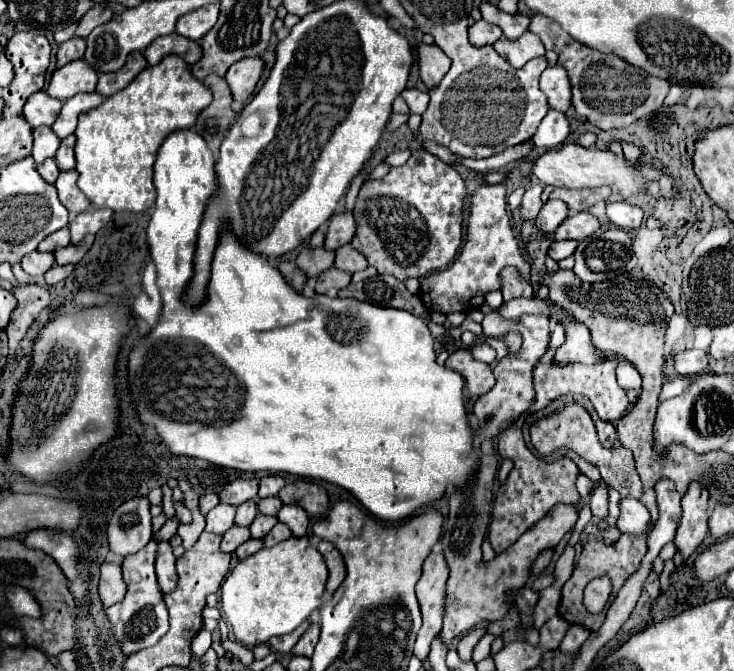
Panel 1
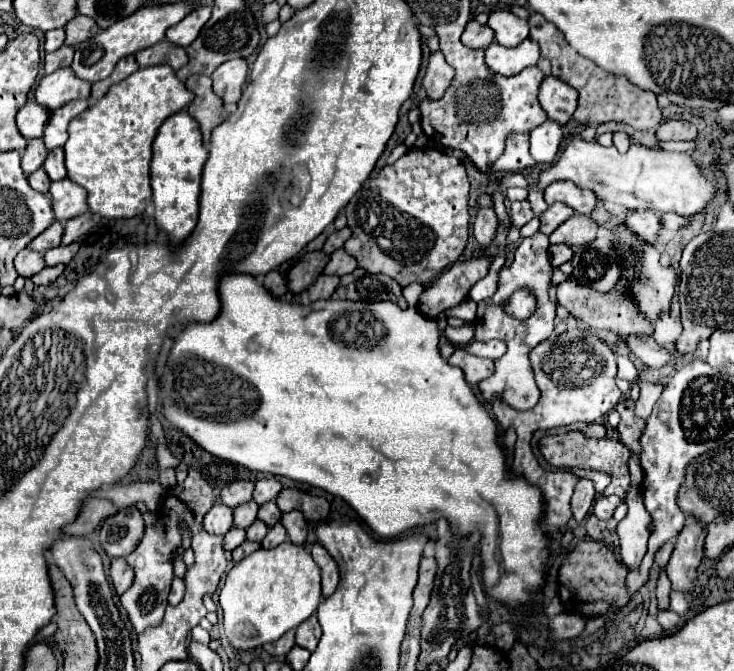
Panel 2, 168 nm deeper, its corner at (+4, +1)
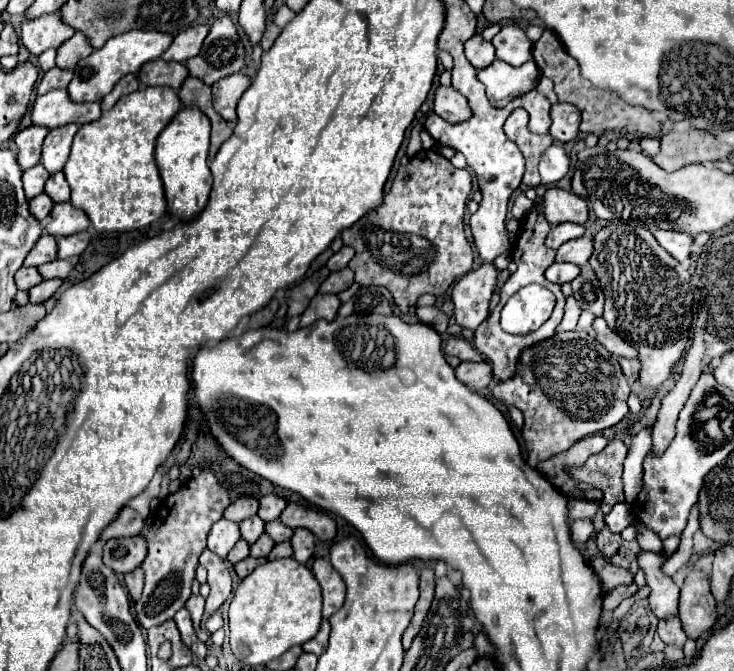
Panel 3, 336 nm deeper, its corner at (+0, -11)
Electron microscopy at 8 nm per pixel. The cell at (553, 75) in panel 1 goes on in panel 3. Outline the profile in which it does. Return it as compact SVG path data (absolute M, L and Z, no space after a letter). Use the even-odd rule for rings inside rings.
M561 102L555 104L551 108L551 118L553 118L553 124L549 132L557 142L569 142L577 138L581 114L573 104L561 104Z

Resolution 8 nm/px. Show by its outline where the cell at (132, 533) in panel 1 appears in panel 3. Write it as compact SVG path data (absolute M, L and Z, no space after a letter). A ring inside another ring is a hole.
M143 536L113 538L103 546L103 562L117 574L133 572L147 556L147 542Z

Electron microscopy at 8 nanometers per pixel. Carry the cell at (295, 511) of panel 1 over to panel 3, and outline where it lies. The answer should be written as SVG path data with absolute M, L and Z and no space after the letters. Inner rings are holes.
M297 528L293 538L291 538L291 544L293 544L293 550L295 550L295 560L305 564L311 556L313 556L313 550L315 550L315 536L305 530L305 528Z

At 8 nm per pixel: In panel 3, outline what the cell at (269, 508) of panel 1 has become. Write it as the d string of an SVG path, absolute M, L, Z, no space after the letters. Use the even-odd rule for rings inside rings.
M273 520L271 524L265 524L265 534L273 538L273 542L287 542L293 536L293 528L285 526L281 520Z

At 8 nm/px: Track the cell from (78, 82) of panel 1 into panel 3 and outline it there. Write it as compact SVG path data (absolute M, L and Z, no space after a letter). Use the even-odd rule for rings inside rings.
M55 90L43 96L37 96L31 110L31 122L35 126L43 126L49 130L65 126L65 124L83 126L87 122L97 120L100 116L101 106L97 102L71 104L71 100L67 100L65 90Z

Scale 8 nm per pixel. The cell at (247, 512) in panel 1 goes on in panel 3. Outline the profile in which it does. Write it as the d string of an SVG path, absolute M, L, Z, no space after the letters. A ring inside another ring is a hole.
M251 516L251 518L243 520L239 526L241 526L243 540L247 540L249 544L253 544L263 534L263 530L265 530L265 522L259 516Z

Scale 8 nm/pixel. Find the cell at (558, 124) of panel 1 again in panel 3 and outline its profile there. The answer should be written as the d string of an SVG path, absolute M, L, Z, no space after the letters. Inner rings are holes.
M557 142L541 156L539 162L539 172L541 172L541 184L553 184L559 182L567 172L569 172L569 158Z

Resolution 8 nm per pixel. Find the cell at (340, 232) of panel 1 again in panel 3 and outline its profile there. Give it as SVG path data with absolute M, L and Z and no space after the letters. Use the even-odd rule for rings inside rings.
M343 246L337 254L333 254L331 258L329 258L329 262L327 262L327 268L331 270L331 272L335 272L335 270L341 270L341 268L345 268L347 264L349 264L349 260L355 256L355 252L353 252L353 248L349 248L349 246Z

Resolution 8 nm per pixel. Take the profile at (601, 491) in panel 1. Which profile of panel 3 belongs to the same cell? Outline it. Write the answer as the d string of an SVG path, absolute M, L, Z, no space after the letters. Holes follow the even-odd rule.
M619 502L613 506L613 510L605 516L605 522L611 532L621 532L625 526L633 524L633 512L627 502Z

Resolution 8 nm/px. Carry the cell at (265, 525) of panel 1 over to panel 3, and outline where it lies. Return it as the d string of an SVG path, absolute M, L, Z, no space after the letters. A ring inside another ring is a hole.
M263 534L263 536L259 536L259 540L251 546L251 556L253 558L261 558L261 556L267 556L269 552L271 552L271 548L275 546L275 542L267 536L267 534Z

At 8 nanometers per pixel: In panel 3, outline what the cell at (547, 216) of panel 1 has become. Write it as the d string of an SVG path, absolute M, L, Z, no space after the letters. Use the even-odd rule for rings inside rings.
M565 222L565 224L559 224L559 226L551 228L551 232L549 232L547 240L545 240L545 246L557 250L557 248L559 248L561 244L565 244L567 240L579 238L579 236L583 236L583 234L585 234L585 228L583 228L581 224L569 224L569 222Z

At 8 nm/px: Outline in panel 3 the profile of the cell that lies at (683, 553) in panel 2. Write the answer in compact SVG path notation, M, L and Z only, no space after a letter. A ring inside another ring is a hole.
M693 570L681 588L679 620L685 634L693 640L697 640L703 632L711 630L717 620L717 606L711 596L709 580L699 570Z

